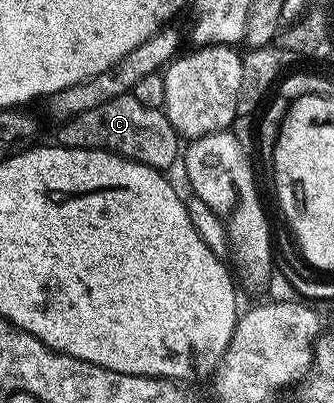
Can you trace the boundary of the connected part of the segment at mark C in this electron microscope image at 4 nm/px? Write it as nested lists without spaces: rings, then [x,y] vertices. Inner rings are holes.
[[[132,93],[123,97],[115,97],[115,101],[107,101],[104,105],[95,105],[95,109],[87,109],[87,113],[73,115],[64,120],[57,131],[56,142],[71,149],[87,149],[88,151],[109,151],[113,155],[121,155],[136,163],[165,173],[173,162],[178,162],[183,151],[183,143],[171,121],[162,109],[147,109],[147,105],[139,105]]]

